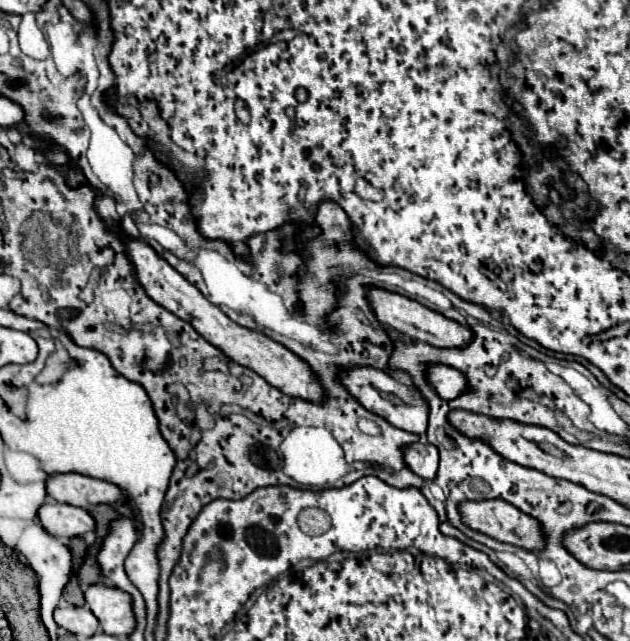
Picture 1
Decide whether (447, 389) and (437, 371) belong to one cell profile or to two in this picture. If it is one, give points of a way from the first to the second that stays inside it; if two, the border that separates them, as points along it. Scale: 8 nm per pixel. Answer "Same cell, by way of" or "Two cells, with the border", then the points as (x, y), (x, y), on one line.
Same cell, by way of (447, 384)

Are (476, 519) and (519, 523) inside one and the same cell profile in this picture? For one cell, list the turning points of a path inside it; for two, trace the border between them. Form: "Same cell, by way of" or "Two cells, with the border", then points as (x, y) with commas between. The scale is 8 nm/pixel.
Same cell, by way of (491, 503)

